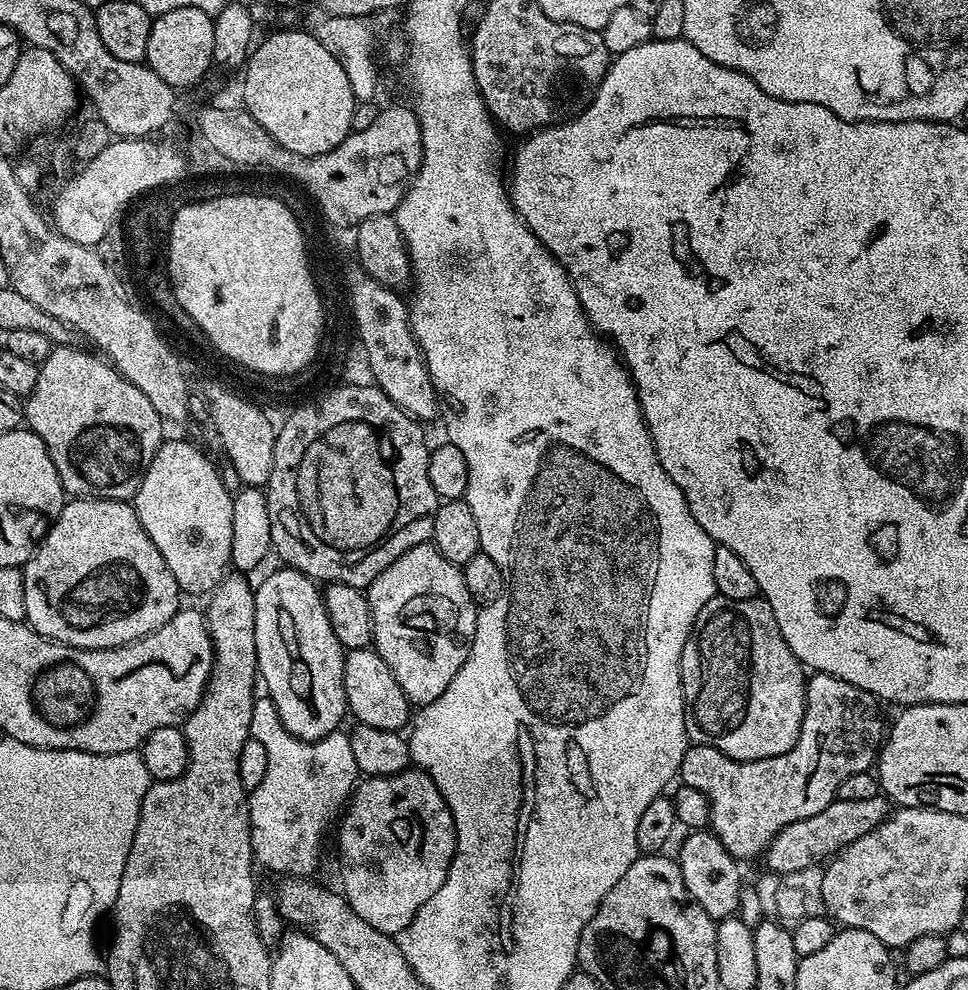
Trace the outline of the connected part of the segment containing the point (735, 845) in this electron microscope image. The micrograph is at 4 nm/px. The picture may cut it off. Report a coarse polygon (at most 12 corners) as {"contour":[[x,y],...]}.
{"contour":[[812,672],[786,754],[692,744],[683,787],[737,861],[877,763],[876,697]]}

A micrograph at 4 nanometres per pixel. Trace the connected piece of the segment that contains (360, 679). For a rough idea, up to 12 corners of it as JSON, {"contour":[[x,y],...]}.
{"contour":[[375,648],[344,657],[356,724],[400,732],[413,715]]}

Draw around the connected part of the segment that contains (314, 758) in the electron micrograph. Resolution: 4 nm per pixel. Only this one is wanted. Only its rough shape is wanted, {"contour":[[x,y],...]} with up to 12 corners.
{"contour":[[260,694],[252,855],[311,877],[354,791],[348,732],[300,740]]}

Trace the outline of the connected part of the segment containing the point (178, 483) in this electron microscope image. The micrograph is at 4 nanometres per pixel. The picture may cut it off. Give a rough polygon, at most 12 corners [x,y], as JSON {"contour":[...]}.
{"contour":[[165,439],[135,494],[181,593],[229,571],[232,497],[190,441]]}

